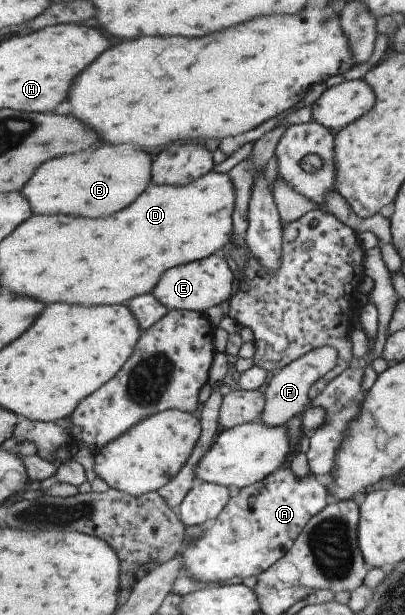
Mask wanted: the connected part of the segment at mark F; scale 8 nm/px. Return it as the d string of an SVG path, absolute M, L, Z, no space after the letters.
M325 346L320 350L310 351L301 359L297 359L296 362L289 363L289 366L275 372L264 391L268 402L261 421L271 425L271 427L277 427L287 425L297 415L303 416L312 405L313 399L310 390L321 377L327 375L337 365L337 359L339 359L339 351L331 346Z

